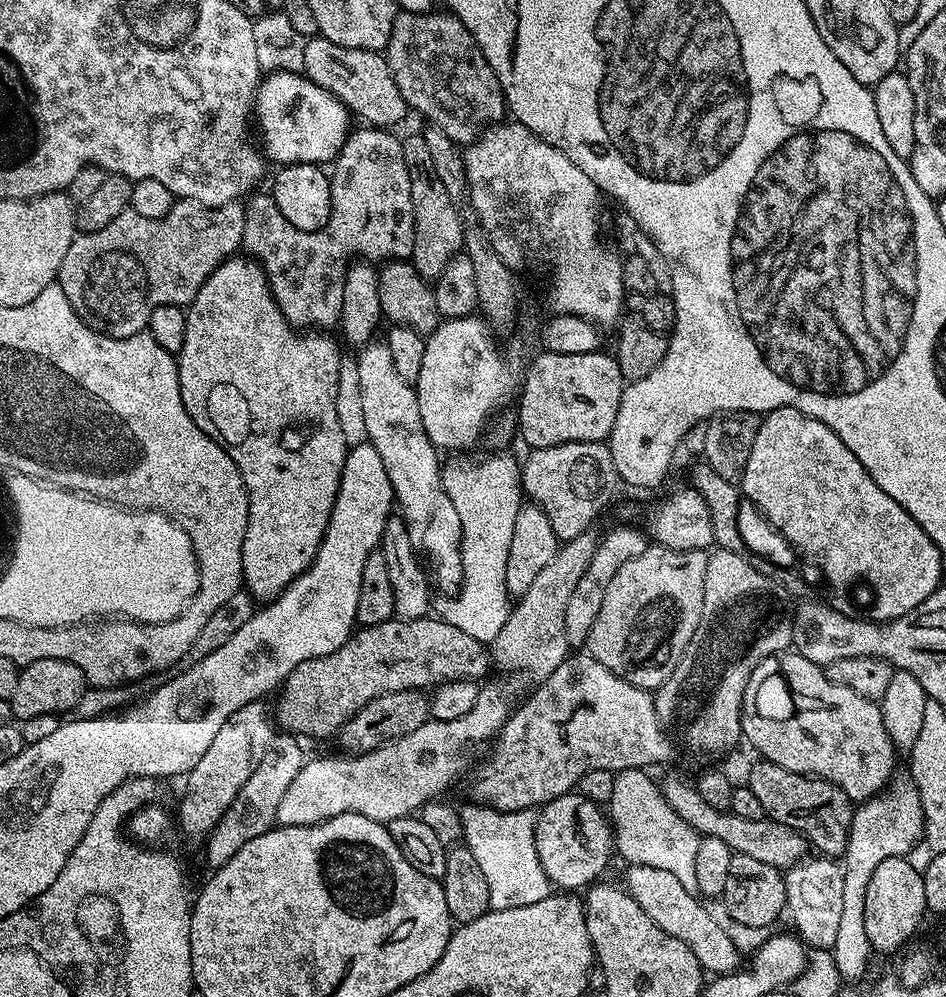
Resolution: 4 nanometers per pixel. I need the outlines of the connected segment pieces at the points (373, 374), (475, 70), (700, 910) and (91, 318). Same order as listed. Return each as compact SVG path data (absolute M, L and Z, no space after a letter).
M370 342L361 350L356 359L367 441L378 450L386 467L397 509L419 545L432 555L432 564L436 567L435 583L446 583L451 572L456 578L463 577L464 527L460 524L454 502L444 489L442 463L436 457L439 456L438 449L426 434L415 387L399 377L387 343Z
M397 11L394 26L390 30L388 47L383 49L382 55L394 78L394 86L398 86L409 109L413 113L417 112L418 115L425 116L431 127L442 130L459 145L467 145L481 130L499 124L505 119L504 87L498 82L496 71L480 53L480 47L474 42L470 30L466 30L463 22L451 12Z
M641 864L631 865L627 870L629 872L626 891L632 895L637 906L644 911L648 919L654 921L658 926L662 926L662 930L666 934L670 934L674 938L682 938L682 942L686 942L686 946L690 946L690 950L694 950L705 973L727 976L729 972L735 972L741 967L742 953L734 946L734 942L730 942L730 937L713 922L707 907L697 899L693 892L686 890L686 886L682 886L682 882L674 878L674 874L666 874L666 870L654 870L654 866L642 866Z
M127 210L102 230L77 235L70 250L66 250L66 258L62 258L58 283L70 306L93 332L124 338L145 331L156 307L191 304L212 271L225 260L235 257L240 248L244 218L234 216L228 224L144 224L144 215L140 210Z

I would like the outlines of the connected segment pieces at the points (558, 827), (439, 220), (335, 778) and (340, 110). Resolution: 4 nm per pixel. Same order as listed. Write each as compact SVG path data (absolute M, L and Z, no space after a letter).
M576 790L539 809L535 817L537 850L544 854L540 858L542 870L552 886L560 890L584 890L603 877L600 875L608 859L614 856L614 829L609 817L600 812L603 812L601 805L590 802Z
M405 135L400 145L406 158L406 170L410 174L410 198L414 209L414 246L408 258L421 279L428 282L439 277L453 257L463 249L466 227L460 221L457 203L450 198L449 191L438 176L424 135Z
M481 687L477 701L468 714L463 714L454 721L440 721L430 718L418 730L406 734L397 740L391 740L373 752L357 752L355 754L339 754L340 756L324 756L321 760L309 759L303 770L290 782L290 790L282 794L282 802L278 802L275 823L282 828L290 826L310 826L321 824L342 814L362 814L380 824L387 825L389 820L402 818L419 813L420 807L435 800L440 791L448 787L456 776L460 766L460 751L473 740L480 744L483 740L490 741L499 733L510 715L510 707L504 701L504 692L500 688Z
M269 71L260 80L256 85L254 120L260 123L263 155L276 166L327 165L327 160L335 161L350 135L350 113L345 104L299 71Z

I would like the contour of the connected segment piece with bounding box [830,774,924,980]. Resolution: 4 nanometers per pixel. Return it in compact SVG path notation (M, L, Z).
M911 775L899 776L889 780L888 787L879 796L857 803L852 814L850 834L842 857L842 919L838 921L838 935L830 949L831 967L836 967L837 974L844 980L862 979L874 957L870 938L866 938L866 886L870 886L878 862L886 862L886 858L895 856L907 857L924 836L924 807L920 792Z

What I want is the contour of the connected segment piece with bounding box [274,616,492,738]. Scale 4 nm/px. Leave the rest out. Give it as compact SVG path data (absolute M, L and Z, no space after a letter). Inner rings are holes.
M427 616L422 619L398 620L391 619L375 624L372 627L357 629L348 640L328 655L306 659L282 682L278 695L280 698L274 704L275 723L283 731L295 736L310 736L312 738L332 737L339 733L342 725L354 716L366 704L378 696L387 693L424 690L443 684L447 681L469 680L479 681L480 677L491 670L491 653L476 638L459 630L456 626L444 621L443 618Z

